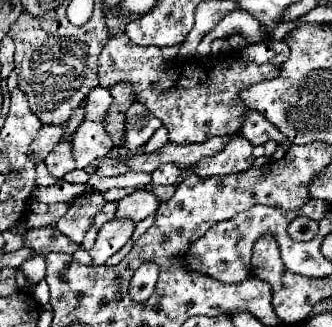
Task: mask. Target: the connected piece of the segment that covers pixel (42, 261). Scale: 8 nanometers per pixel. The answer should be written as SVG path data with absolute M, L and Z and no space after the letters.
M34 255L23 262L22 271L26 277L26 281L30 283L38 283L42 281L46 274L46 257L43 255Z

